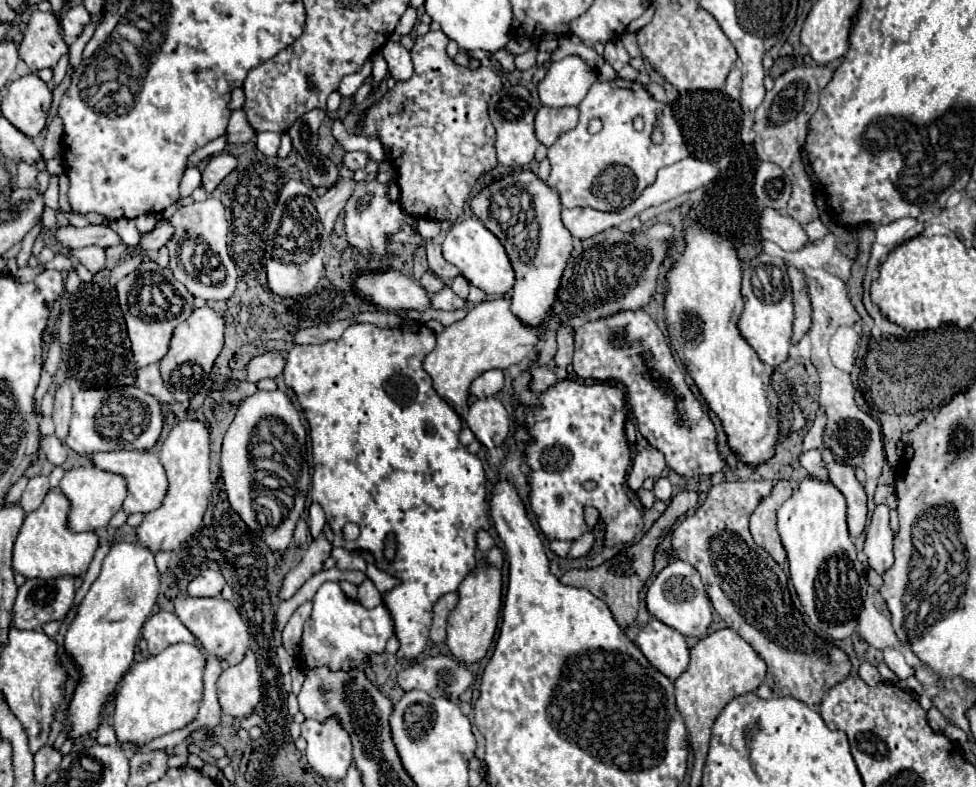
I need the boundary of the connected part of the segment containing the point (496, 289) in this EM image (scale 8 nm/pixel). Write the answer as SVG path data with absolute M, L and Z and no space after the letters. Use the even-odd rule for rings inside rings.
M476 217L456 221L442 241L442 255L448 263L458 267L460 275L486 295L504 295L514 287L514 269L502 243Z

